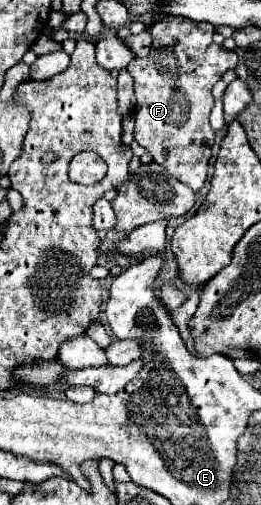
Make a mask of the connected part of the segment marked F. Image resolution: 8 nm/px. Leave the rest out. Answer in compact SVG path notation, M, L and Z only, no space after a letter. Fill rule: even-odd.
M167 16L161 22L153 24L151 28L153 46L149 56L143 60L131 60L127 66L129 74L135 80L135 140L139 146L143 146L151 156L153 162L167 168L171 176L175 176L179 182L187 184L195 192L203 188L207 178L207 166L211 160L211 148L213 148L213 128L209 126L209 114L213 108L213 94L211 88L215 82L221 80L221 76L235 68L237 54L233 50L225 50L221 44L213 42L213 24L197 24L193 20L185 20L181 16Z

